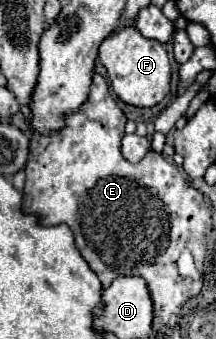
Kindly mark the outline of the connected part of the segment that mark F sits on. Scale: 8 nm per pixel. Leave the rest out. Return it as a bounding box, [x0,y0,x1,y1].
[100,27,172,107]

